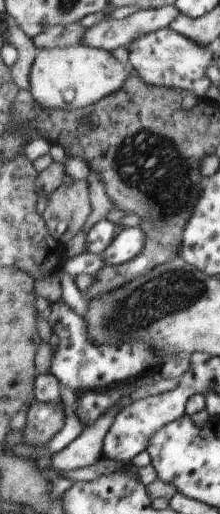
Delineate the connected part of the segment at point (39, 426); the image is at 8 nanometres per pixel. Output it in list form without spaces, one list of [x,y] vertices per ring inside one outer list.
[[[34,401],[28,409],[26,424],[20,431],[23,436],[22,443],[32,445],[38,450],[60,432],[64,421],[64,409],[60,405]]]

